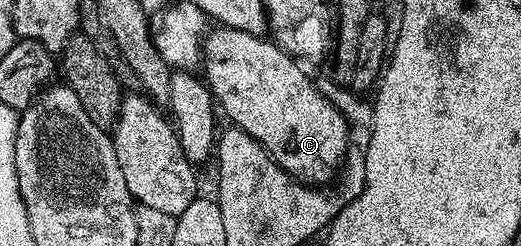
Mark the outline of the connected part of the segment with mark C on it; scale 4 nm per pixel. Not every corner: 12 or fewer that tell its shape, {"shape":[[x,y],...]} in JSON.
{"shape":[[202,40],[219,111],[301,184],[331,185],[348,119],[279,44]]}

